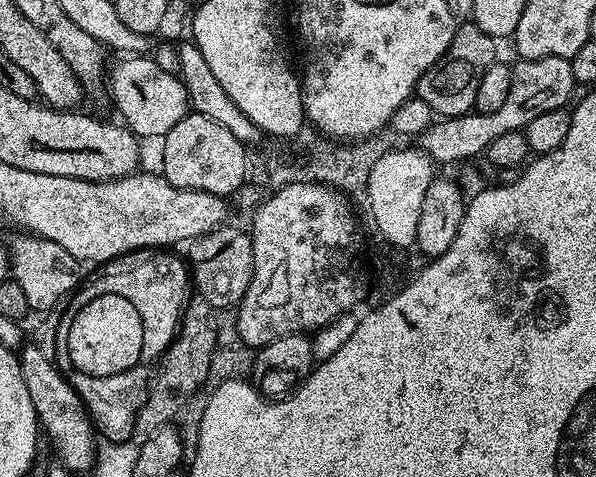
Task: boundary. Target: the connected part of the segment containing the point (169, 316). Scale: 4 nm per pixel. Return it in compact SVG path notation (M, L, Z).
M141 248L137 252L124 252L114 260L108 261L100 269L97 277L82 283L76 289L79 298L89 290L89 284L95 292L124 293L128 300L137 304L144 323L144 365L154 363L168 348L177 334L181 313L187 303L187 289L183 286L183 274L187 266L179 266L182 257L171 254L169 250Z

